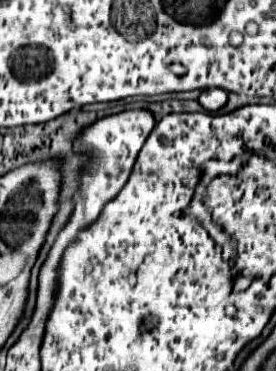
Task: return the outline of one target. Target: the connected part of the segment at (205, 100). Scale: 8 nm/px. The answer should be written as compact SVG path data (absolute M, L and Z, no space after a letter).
M203 89L199 95L199 103L205 111L219 111L227 103L227 91L223 89Z

